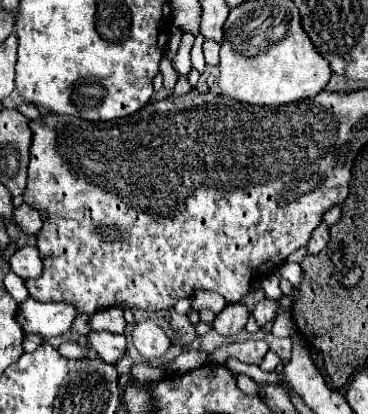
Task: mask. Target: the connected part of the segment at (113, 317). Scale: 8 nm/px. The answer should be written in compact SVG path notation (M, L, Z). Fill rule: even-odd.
M107 308L107 310L99 310L97 314L93 314L89 318L89 326L91 330L99 332L99 330L105 330L105 332L111 332L111 334L123 334L127 322L123 318L125 310L123 308Z

